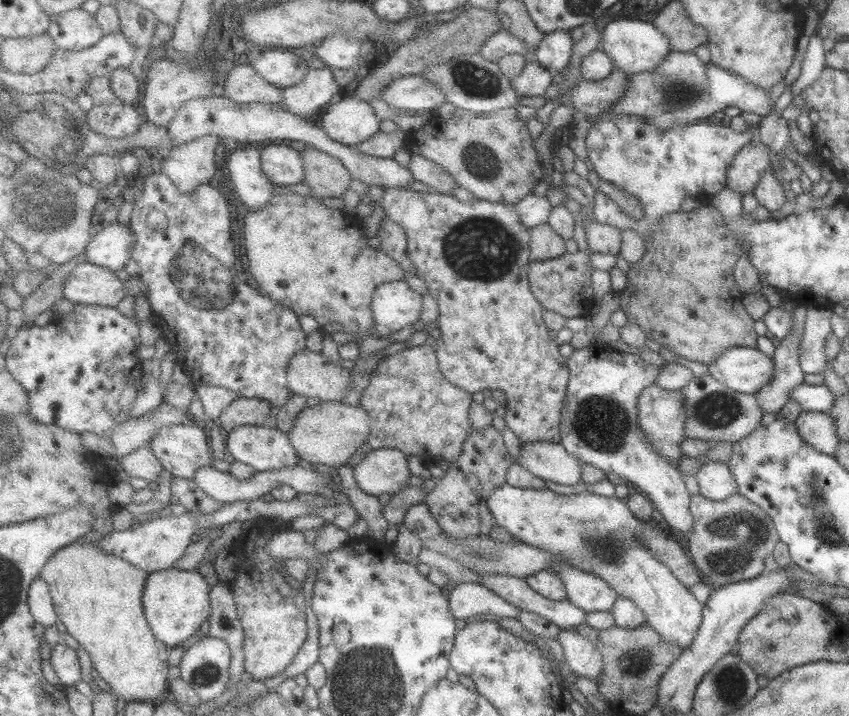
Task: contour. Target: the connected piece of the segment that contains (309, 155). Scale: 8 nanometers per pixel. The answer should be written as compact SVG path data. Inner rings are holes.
M304 146L307 163L306 184L318 198L343 198L352 189L354 178L342 160L315 147Z

